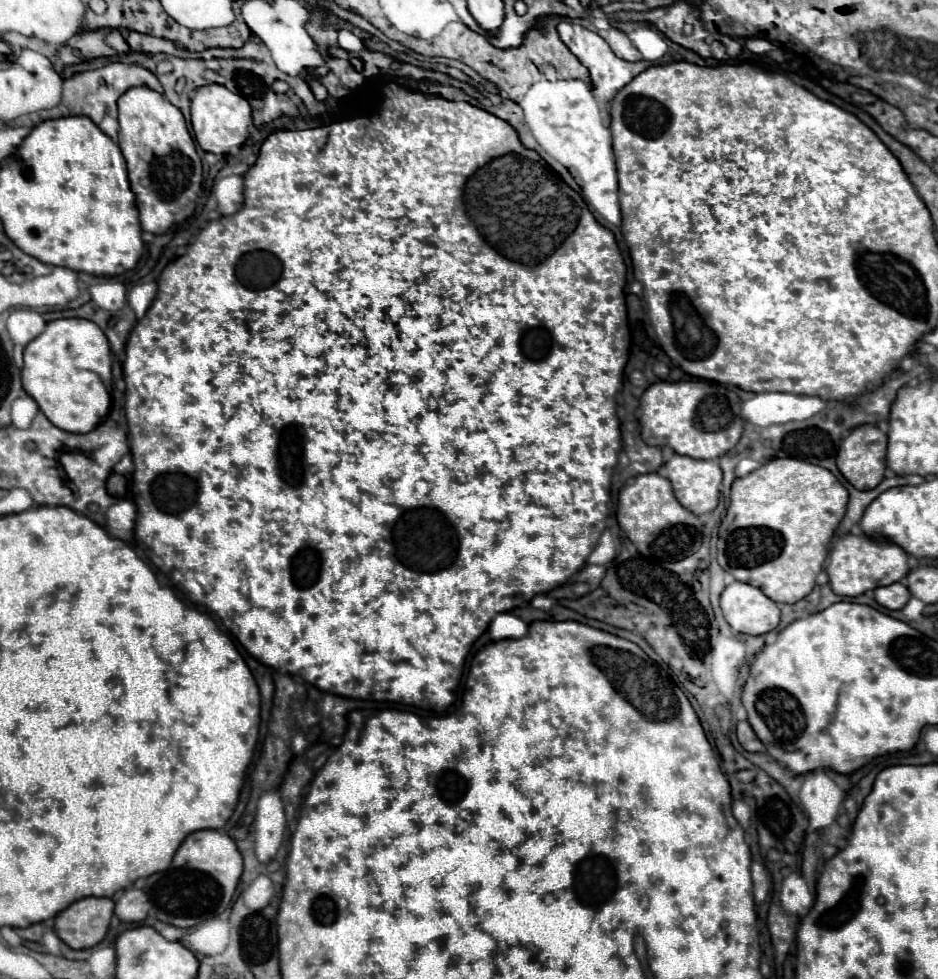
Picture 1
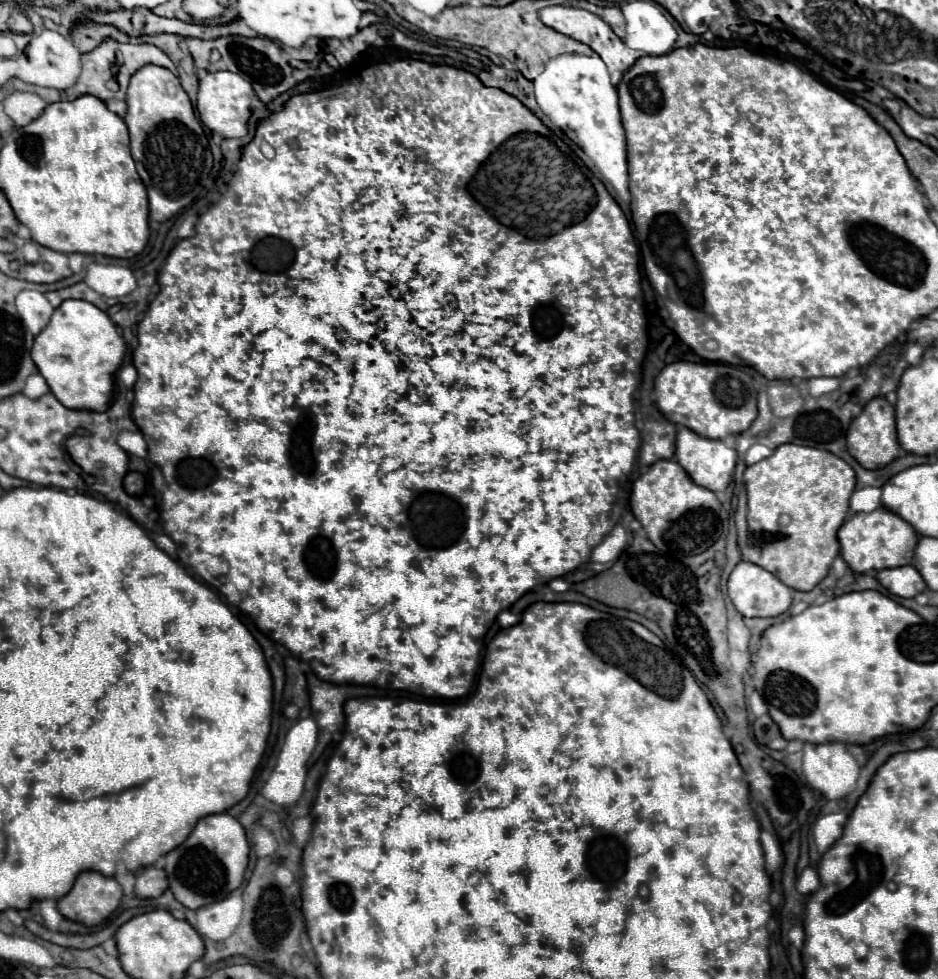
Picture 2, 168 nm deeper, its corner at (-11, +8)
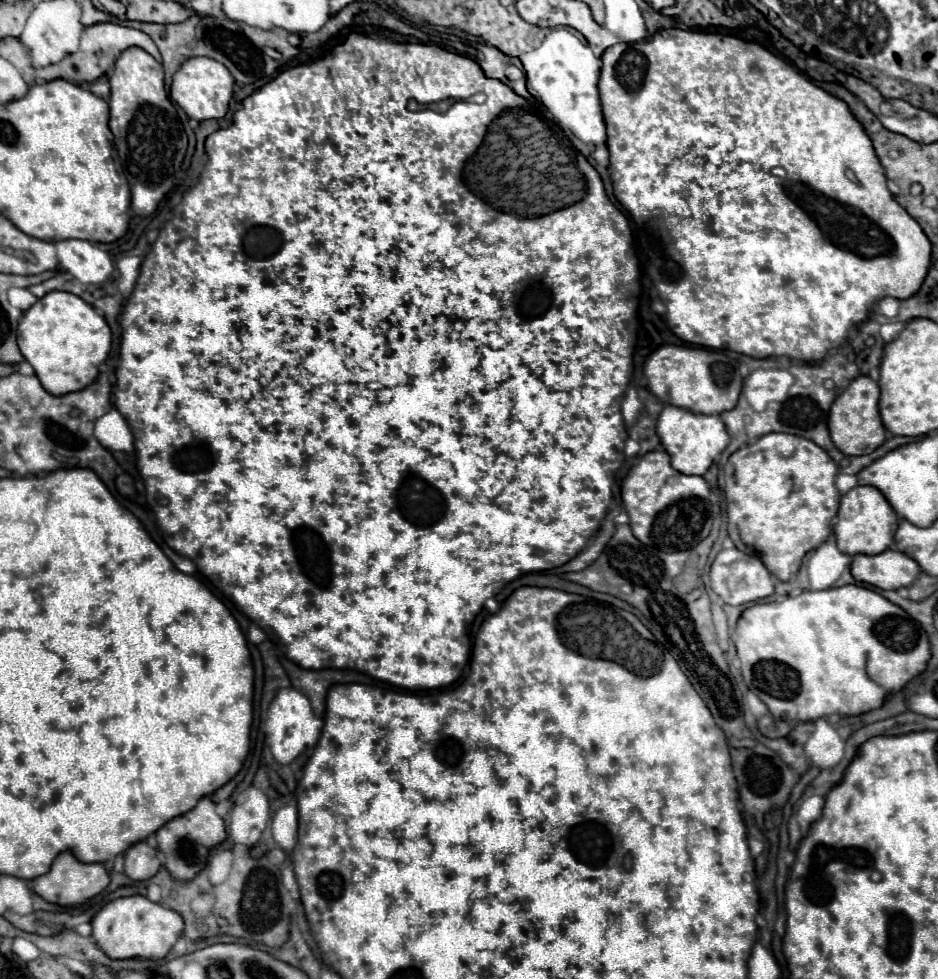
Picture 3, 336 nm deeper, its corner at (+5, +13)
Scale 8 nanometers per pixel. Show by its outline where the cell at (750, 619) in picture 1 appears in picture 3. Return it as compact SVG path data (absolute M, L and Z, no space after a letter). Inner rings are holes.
M724 548L710 566L710 586L726 604L738 606L768 598L774 592L774 576L762 564L758 554L748 554L738 548Z

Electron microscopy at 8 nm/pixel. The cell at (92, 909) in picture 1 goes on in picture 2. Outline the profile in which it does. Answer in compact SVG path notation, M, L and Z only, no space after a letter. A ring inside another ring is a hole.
M82 873L68 895L58 901L58 911L76 923L96 927L108 919L122 899L122 887L116 879L100 873Z

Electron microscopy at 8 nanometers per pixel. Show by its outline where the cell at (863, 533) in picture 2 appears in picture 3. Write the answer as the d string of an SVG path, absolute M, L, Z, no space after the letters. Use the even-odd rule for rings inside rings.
M854 486L840 500L838 524L834 534L838 538L838 548L850 556L854 554L880 554L892 546L894 532L898 528L900 516L888 504L884 494L874 486Z

